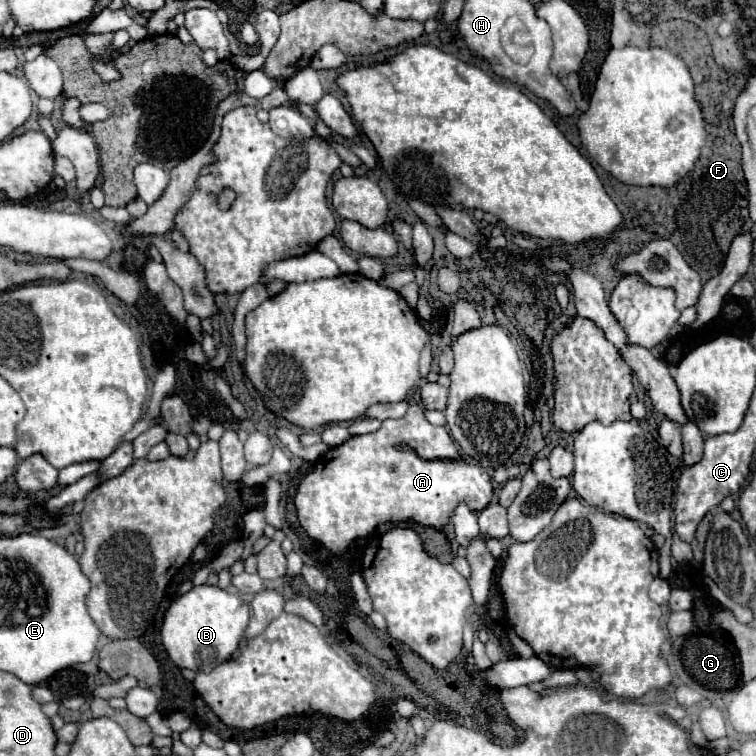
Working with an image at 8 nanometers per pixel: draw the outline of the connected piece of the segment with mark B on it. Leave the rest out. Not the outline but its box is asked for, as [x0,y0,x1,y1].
[160,585,250,673]

